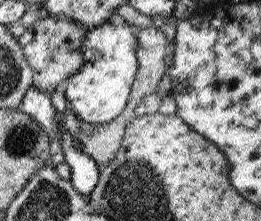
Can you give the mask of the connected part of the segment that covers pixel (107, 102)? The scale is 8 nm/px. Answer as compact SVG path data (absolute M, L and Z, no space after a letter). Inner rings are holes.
M116 17L83 35L79 47L83 63L80 64L79 71L75 71L63 85L64 97L69 101L69 107L76 119L91 125L103 125L124 112L137 71L136 31L131 25Z

